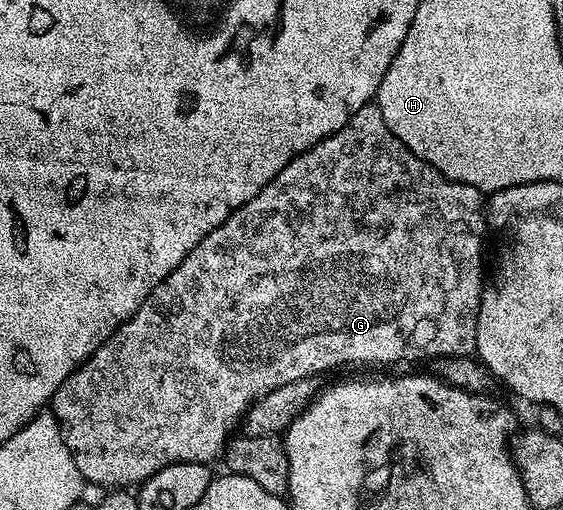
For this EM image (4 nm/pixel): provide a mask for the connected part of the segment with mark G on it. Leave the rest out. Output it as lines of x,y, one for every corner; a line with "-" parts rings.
376,104
359,108
359,112
355,112
355,116
351,116
348,126
344,126
339,132
327,136
310,150
303,151
298,158
292,158
289,165
284,166
250,202
243,204
229,219
223,224
219,224
219,228
215,232
203,236
203,240
199,240
199,244
195,244
195,248
179,264
179,268
175,268
171,272
171,276
167,276
157,285
155,292
151,292
151,296
147,296
147,300
143,300
141,307
82,366
78,366
76,372
67,376
67,380
63,380
63,384
57,389
53,397
51,412
57,417
58,424
61,425
61,434
64,436
67,448
75,460
75,468
79,468
81,477
85,479
86,483
93,485
94,482
97,486
105,486
103,488
133,488
146,482
155,472
159,472
171,464
179,464
180,462
213,464
216,458
218,461
224,455
225,447
230,441
231,435
238,429
241,419
249,411
249,405
256,398
267,396
267,392
275,392
275,388
280,388
282,384
291,384
291,380
321,376
324,370
333,370
340,362
421,362
424,358
436,360
448,357
470,357
477,348
475,328
479,316
481,291
487,278
486,271
485,274
481,271
481,253
485,250
485,230
487,231
487,202
482,191
477,190
471,184
452,182
449,178
444,178
431,164
427,164
422,158
415,156
415,152
408,150
393,135
391,128
387,128
387,120
383,120
383,112
379,112

